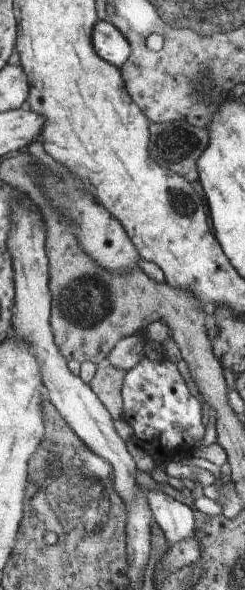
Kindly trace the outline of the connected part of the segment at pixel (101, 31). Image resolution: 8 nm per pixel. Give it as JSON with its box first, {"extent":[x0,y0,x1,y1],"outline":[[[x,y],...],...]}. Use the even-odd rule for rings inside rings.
{"extent":[93,20,131,65],"outline":[[[98,20],[93,32],[93,44],[96,53],[114,65],[124,65],[130,57],[131,43],[127,37],[112,23]]]}

